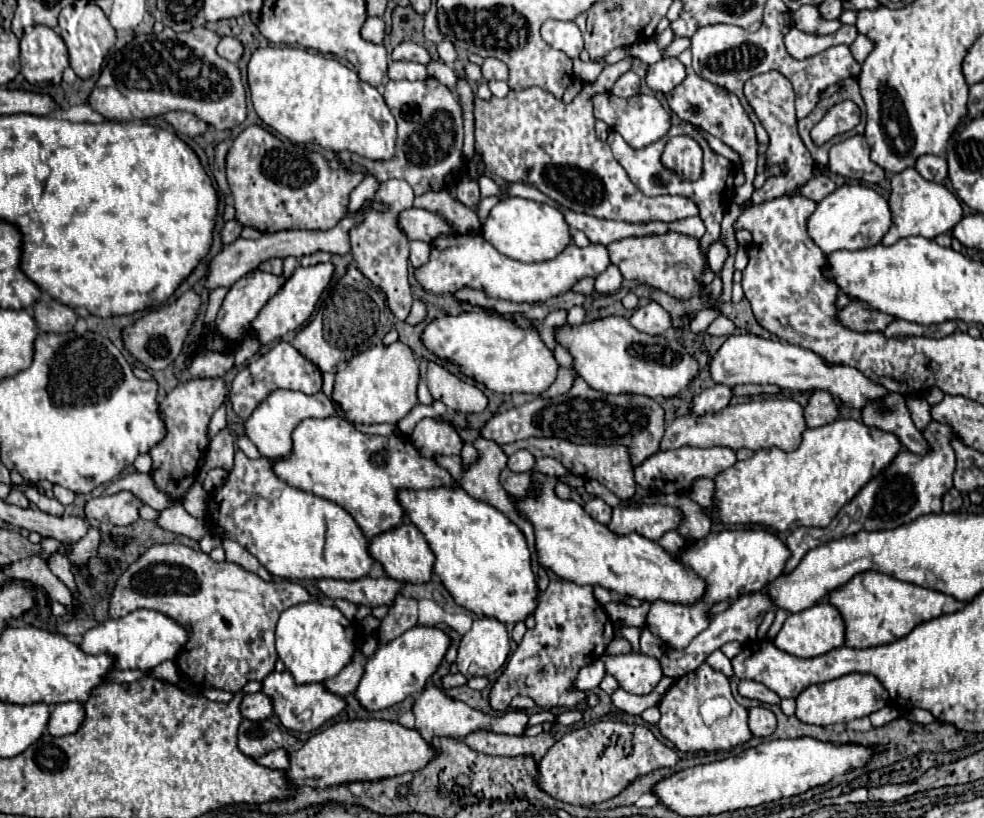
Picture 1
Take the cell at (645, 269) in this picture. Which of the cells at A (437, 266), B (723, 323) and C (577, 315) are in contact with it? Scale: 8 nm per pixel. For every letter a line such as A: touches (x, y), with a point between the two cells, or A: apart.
A: touches (608, 254)
B: apart
C: apart

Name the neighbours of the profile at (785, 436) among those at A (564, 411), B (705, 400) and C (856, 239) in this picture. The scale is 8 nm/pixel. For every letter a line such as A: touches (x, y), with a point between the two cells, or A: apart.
A: touches (662, 438)
B: touches (710, 412)
C: apart

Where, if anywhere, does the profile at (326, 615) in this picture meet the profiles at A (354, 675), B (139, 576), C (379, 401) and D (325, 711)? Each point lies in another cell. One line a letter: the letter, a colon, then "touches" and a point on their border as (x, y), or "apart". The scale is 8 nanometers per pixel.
A: touches (342, 668)
B: touches (278, 620)
C: apart
D: touches (301, 683)

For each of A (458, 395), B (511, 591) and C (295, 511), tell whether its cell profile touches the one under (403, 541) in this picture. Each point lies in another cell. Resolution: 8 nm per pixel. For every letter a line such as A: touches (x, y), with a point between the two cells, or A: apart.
A: apart
B: touches (426, 541)
C: touches (370, 553)

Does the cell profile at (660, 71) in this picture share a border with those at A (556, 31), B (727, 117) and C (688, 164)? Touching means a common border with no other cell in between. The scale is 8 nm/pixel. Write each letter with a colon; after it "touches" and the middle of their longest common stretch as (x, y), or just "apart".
A: apart
B: touches (678, 84)
C: apart

